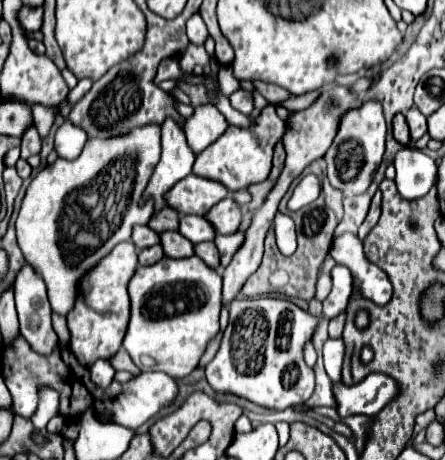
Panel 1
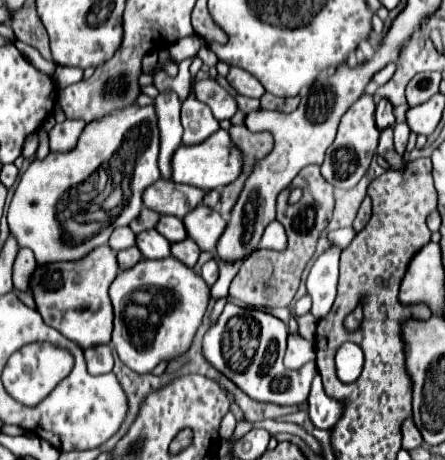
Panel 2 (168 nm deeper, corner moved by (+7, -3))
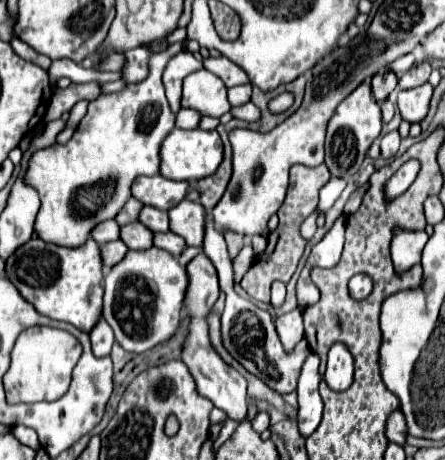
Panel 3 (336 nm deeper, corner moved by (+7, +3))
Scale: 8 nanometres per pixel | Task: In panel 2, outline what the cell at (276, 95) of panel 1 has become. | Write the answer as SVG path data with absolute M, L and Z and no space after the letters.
M229 67L227 83L229 83L237 93L241 93L241 95L245 95L245 97L255 97L255 99L259 99L259 97L265 93L265 89L261 87L261 83L259 83L251 73L247 73L247 71L243 71L243 69L237 69L237 67Z

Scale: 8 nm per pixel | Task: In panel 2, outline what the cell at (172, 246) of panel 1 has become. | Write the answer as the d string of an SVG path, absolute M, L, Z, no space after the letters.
M155 229L143 231L137 235L137 249L141 251L141 255L145 259L169 257L169 247L171 247L171 243L161 233L157 233Z

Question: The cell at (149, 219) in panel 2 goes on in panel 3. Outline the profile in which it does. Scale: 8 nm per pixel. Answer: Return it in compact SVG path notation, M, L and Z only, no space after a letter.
M131 197L131 201L127 201L127 205L119 211L119 215L115 217L115 221L119 225L127 225L127 223L133 223L133 221L139 221L139 213L143 209L143 203L137 201L135 197Z

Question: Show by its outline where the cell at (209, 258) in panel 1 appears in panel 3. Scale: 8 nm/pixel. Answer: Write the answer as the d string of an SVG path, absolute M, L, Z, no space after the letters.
M167 231L167 233L155 233L155 247L161 247L165 251L169 251L175 259L179 259L179 255L183 253L183 249L187 247L185 241L181 241L181 237L177 237L177 233Z

